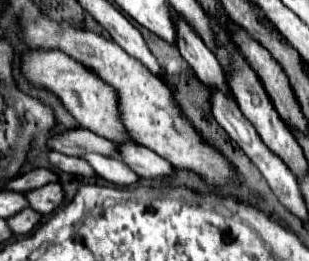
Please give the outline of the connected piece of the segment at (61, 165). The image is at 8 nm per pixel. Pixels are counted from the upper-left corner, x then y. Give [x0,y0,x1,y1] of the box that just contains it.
[48,151,96,177]

